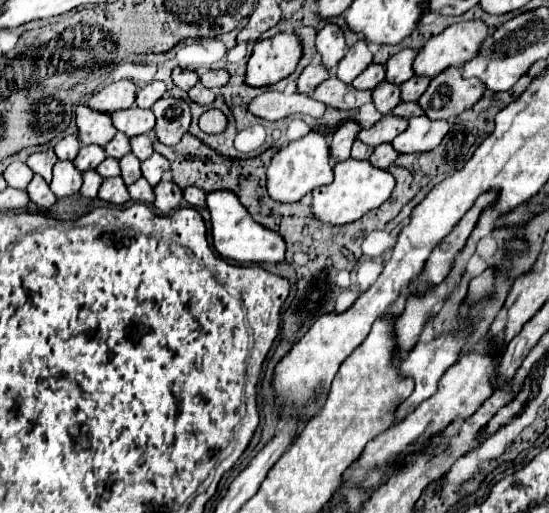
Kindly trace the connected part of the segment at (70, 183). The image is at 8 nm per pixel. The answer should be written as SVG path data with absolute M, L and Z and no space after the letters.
M56 162L54 176L50 180L50 190L56 198L72 196L80 190L82 174L72 166L72 162Z

